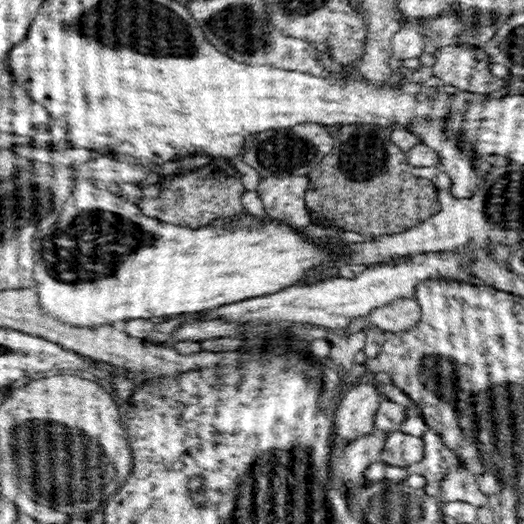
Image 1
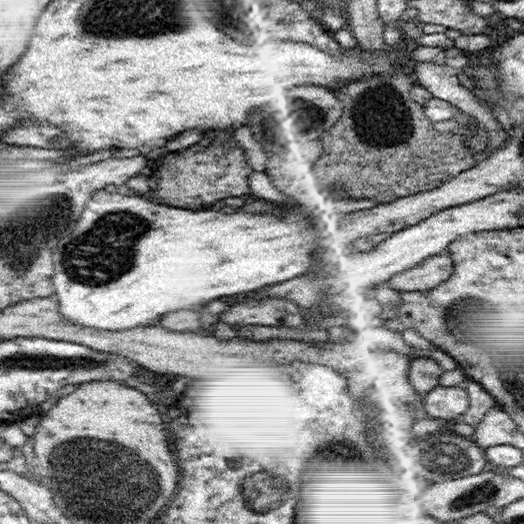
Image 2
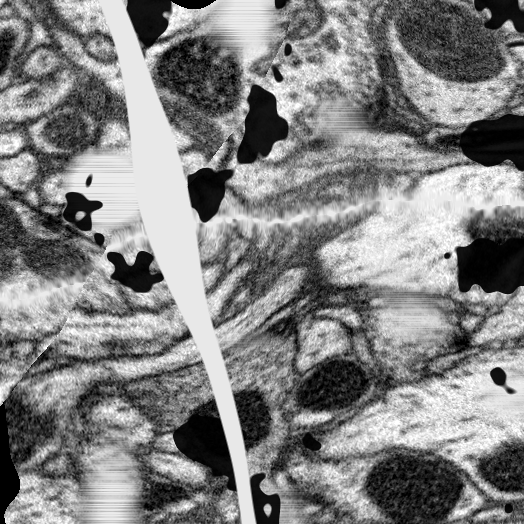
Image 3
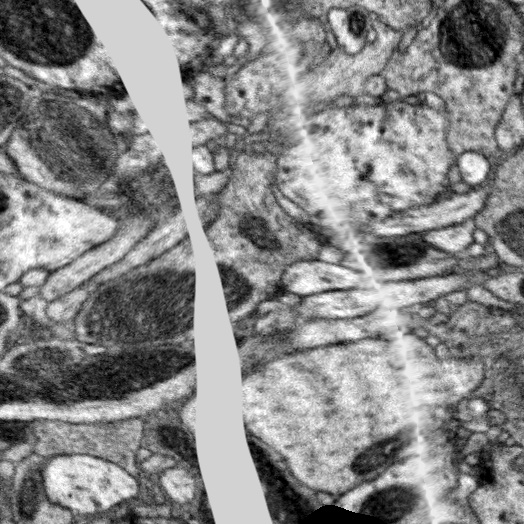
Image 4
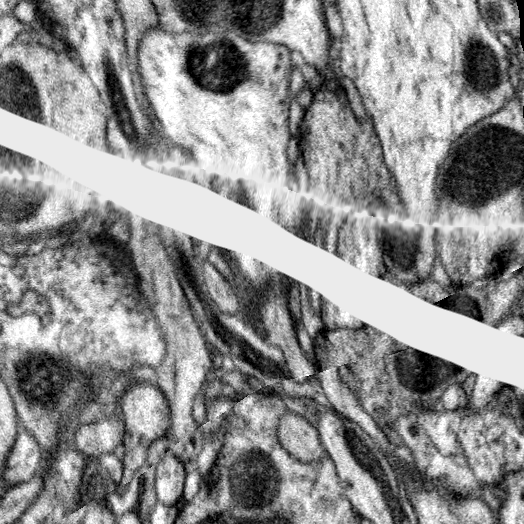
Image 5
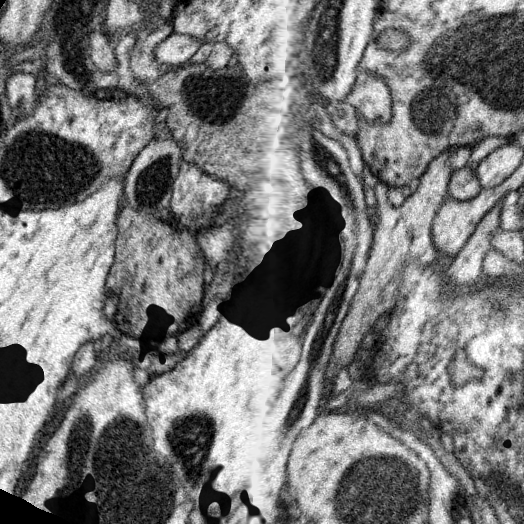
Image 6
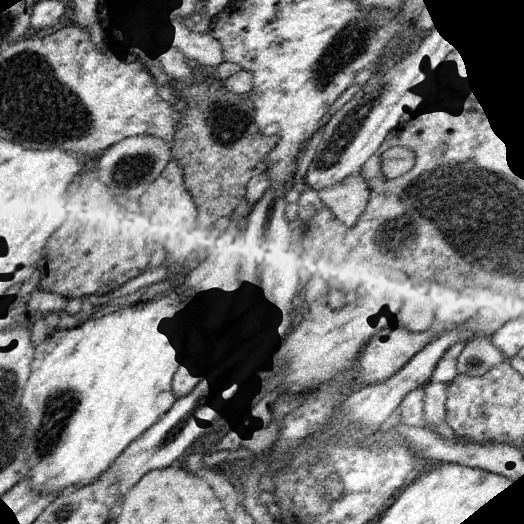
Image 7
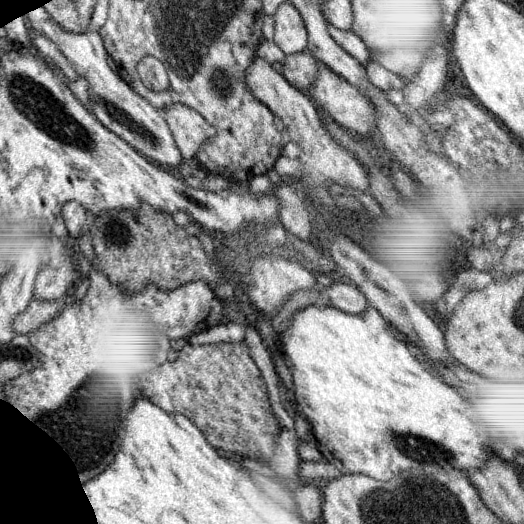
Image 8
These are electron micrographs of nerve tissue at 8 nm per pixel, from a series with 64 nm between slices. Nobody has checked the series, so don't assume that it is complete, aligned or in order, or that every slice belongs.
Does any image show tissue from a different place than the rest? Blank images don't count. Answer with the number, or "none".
4

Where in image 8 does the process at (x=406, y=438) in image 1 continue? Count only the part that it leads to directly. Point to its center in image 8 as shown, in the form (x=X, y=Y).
(x=289, y=35)

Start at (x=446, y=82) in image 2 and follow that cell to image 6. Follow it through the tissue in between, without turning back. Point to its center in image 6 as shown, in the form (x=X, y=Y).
(x=177, y=49)

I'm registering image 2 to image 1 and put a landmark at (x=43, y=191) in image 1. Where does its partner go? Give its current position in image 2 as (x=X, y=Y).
(x=59, y=202)

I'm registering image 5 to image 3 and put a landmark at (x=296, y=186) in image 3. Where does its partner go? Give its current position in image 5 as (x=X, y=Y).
(x=192, y=312)

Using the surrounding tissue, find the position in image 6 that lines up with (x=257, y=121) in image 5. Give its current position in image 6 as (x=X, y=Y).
(x=215, y=365)

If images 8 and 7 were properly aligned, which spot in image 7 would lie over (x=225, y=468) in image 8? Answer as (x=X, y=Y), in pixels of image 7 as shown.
(x=26, y=252)

